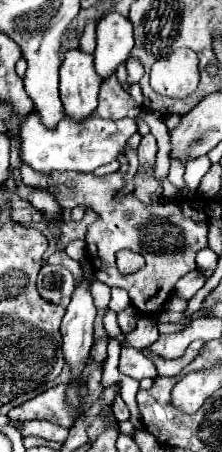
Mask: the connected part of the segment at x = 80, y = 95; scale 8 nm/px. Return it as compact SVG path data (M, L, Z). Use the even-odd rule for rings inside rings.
M78 48L64 54L60 66L60 98L70 118L84 120L96 110L100 84L102 80L94 72L92 54Z

